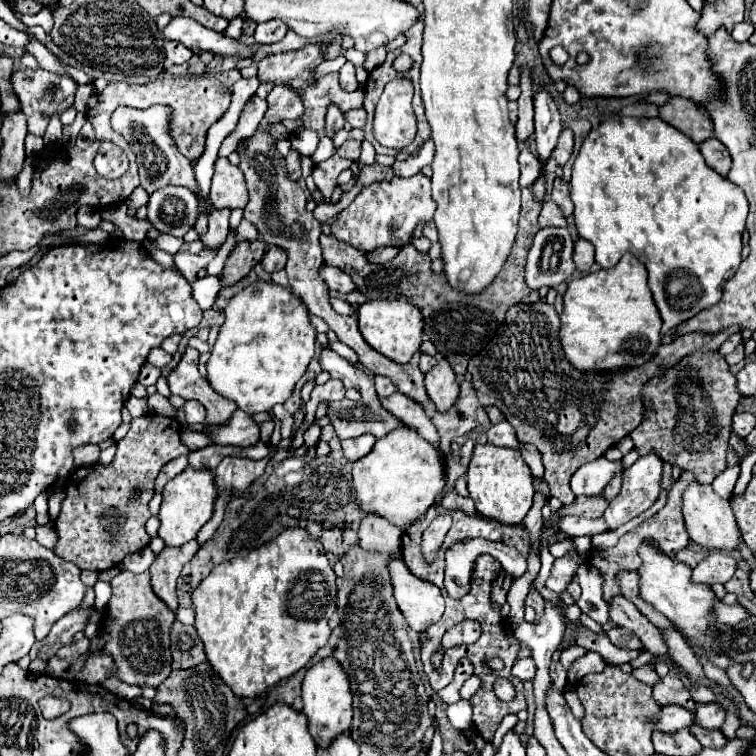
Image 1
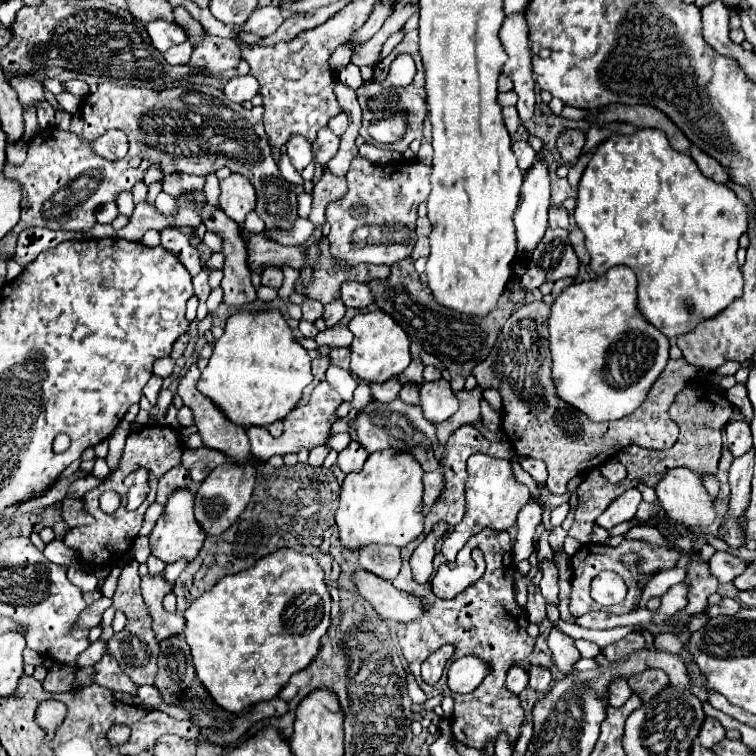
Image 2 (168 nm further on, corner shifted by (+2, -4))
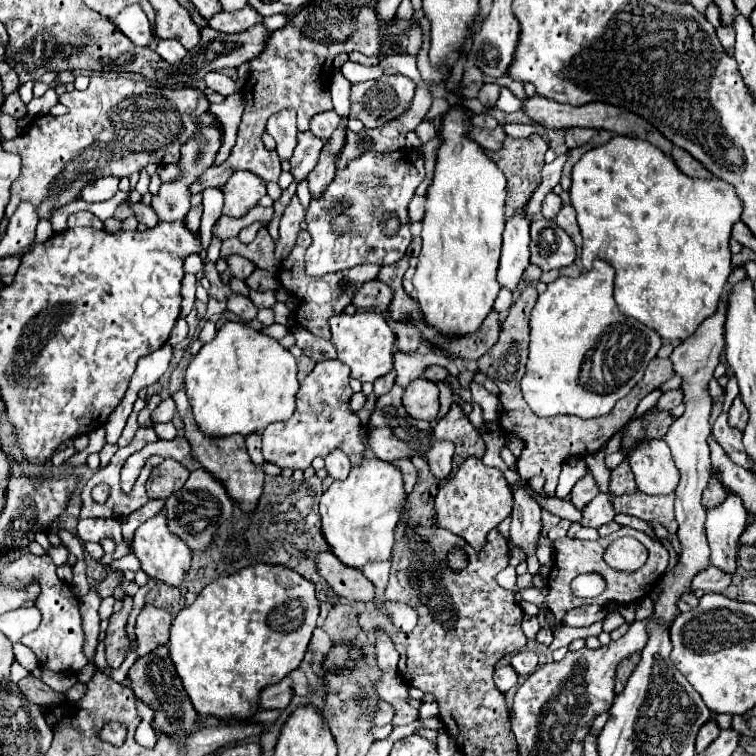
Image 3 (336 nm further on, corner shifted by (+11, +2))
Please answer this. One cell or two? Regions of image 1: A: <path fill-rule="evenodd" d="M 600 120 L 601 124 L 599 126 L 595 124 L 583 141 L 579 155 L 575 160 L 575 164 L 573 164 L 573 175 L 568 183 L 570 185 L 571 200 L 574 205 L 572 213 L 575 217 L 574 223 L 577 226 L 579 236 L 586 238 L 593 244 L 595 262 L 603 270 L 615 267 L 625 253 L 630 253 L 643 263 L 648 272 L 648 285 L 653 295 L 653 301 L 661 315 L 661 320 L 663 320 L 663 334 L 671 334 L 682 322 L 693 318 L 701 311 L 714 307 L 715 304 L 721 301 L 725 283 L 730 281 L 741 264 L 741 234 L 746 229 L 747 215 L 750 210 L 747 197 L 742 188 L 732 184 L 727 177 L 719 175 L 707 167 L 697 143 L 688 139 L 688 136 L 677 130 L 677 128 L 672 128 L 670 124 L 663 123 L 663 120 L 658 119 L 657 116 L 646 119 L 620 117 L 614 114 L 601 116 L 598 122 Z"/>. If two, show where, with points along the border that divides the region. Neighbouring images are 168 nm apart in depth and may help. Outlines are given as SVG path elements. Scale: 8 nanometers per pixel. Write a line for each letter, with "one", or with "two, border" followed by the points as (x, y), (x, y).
A: one

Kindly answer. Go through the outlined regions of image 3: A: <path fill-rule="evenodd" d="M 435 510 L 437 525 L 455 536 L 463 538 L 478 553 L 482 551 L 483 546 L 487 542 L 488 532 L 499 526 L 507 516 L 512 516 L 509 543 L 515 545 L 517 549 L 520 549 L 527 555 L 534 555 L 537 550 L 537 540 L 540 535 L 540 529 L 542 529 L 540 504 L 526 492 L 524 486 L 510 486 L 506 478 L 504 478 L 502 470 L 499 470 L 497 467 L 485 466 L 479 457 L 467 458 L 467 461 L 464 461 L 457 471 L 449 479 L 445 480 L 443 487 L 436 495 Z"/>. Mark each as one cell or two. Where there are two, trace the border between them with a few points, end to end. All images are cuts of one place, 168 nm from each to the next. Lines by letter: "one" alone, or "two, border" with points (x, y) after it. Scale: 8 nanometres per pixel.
A: two, border (511, 486), (512, 501), (511, 515)

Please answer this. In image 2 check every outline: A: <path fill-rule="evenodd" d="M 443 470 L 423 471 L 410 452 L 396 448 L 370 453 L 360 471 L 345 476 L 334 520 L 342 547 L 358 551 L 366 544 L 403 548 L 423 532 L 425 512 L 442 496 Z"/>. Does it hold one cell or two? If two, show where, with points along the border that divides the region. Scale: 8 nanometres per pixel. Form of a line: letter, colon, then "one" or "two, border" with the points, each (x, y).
A: two, border (425, 473), (422, 478), (422, 502), (425, 511)

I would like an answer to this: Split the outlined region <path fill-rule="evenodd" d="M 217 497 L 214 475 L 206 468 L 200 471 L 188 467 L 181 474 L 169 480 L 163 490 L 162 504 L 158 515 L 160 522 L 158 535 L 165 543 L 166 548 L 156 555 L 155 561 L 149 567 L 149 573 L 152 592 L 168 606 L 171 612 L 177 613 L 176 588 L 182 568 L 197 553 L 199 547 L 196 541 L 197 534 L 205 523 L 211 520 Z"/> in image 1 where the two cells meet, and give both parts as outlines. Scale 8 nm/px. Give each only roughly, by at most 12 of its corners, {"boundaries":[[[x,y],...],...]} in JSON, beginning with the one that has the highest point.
{"boundaries":[[[188,467],[162,493],[158,535],[182,547],[211,520],[214,475]],[[198,542],[163,548],[149,567],[152,592],[177,613],[176,588]]]}

